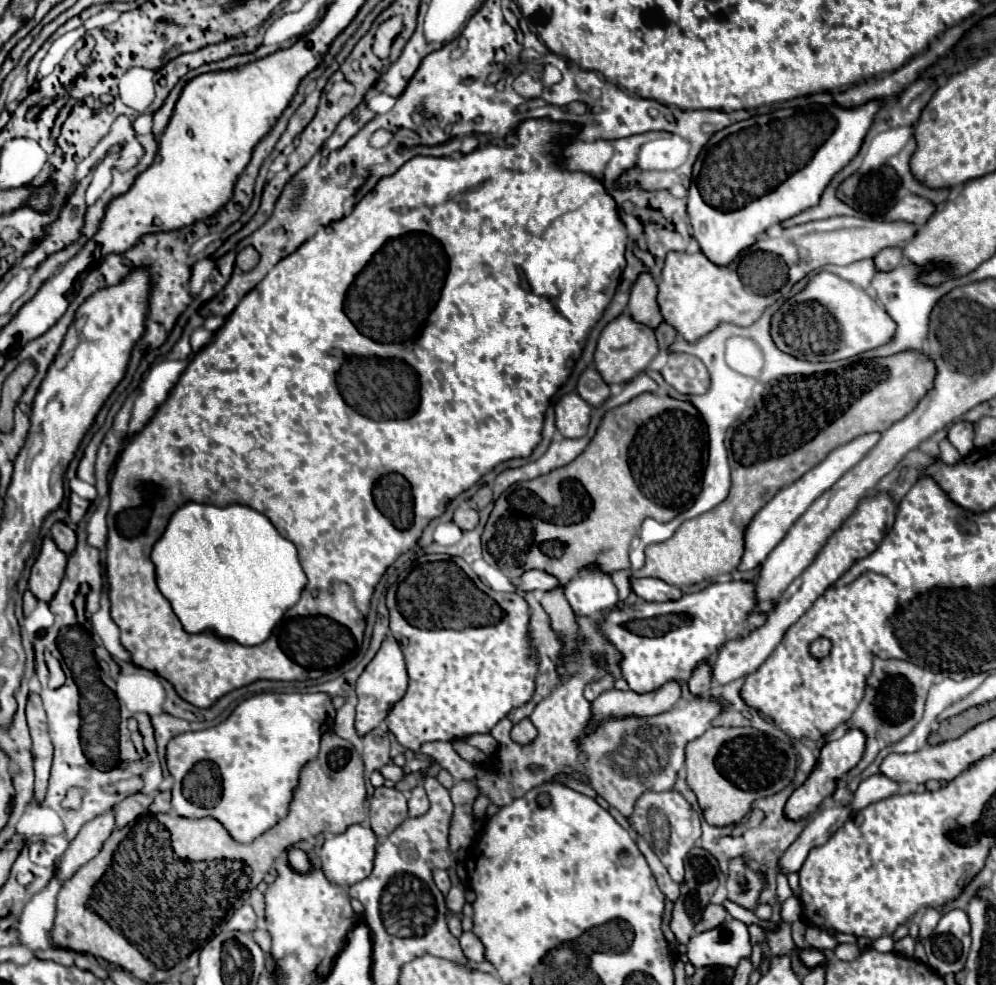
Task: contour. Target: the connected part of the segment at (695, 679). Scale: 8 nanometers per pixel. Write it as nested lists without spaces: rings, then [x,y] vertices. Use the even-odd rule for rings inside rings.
[[[707,663],[699,665],[699,669],[695,669],[693,677],[689,679],[689,691],[693,695],[703,695],[711,689],[711,667]]]

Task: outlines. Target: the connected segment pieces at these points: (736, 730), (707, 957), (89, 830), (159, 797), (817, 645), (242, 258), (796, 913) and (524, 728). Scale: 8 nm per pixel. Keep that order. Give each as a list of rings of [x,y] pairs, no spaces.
[[[711,727],[687,745],[687,783],[697,795],[705,821],[715,827],[739,823],[755,799],[791,785],[795,771],[795,747],[753,727]]]
[[[729,919],[723,925],[695,933],[687,945],[687,957],[695,967],[723,965],[737,967],[741,959],[751,957],[751,937],[745,923]]]
[[[111,811],[95,817],[95,821],[89,821],[87,825],[81,827],[77,837],[71,841],[67,851],[63,853],[63,859],[57,863],[57,879],[63,883],[71,875],[77,873],[81,865],[91,861],[99,849],[103,847],[105,839],[113,833],[115,829],[115,817]]]
[[[163,791],[163,793],[157,793],[151,807],[149,807],[151,813],[169,813],[171,811],[171,793],[169,791]]]
[[[819,637],[817,641],[813,641],[813,643],[809,645],[809,653],[811,653],[811,657],[815,657],[815,659],[825,659],[825,657],[829,655],[829,651],[831,651],[831,641],[825,639],[825,637]]]
[[[245,247],[237,253],[237,267],[241,271],[251,271],[259,263],[259,253],[253,247]]]
[[[789,897],[781,905],[781,921],[795,923],[801,917],[801,903],[797,897]]]
[[[529,717],[521,719],[521,721],[513,727],[513,731],[511,731],[511,739],[517,741],[517,743],[531,743],[535,737],[537,737],[537,729],[533,727],[533,723],[531,723]]]

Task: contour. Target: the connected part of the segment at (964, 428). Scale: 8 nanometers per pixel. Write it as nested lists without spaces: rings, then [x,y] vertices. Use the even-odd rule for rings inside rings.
[[[955,421],[951,427],[949,427],[949,433],[947,433],[947,439],[957,447],[957,451],[965,457],[973,451],[973,431],[975,431],[975,425],[969,423],[969,421]]]

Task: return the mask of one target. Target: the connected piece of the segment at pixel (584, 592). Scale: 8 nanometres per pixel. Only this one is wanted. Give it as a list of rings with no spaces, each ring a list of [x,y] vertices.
[[[587,567],[579,577],[567,583],[563,593],[573,613],[579,617],[591,617],[617,603],[617,587],[613,585],[611,575],[603,575],[593,567]]]

